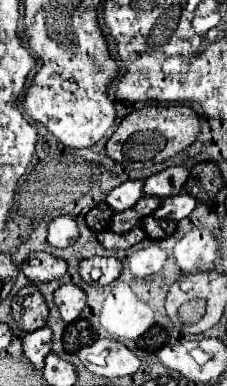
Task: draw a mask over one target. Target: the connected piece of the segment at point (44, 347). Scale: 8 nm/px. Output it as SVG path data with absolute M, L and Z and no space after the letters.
M40 327L32 333L26 333L22 339L26 357L34 363L36 369L42 369L46 355L52 351L52 333L50 327Z

